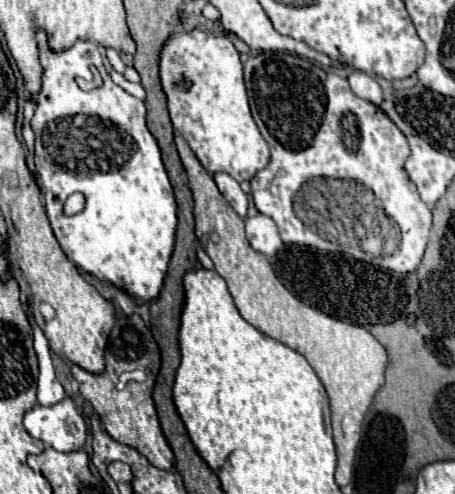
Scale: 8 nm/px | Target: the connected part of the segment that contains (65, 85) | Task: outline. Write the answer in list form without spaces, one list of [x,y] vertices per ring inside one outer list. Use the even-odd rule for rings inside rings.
[[[37,32],[37,42],[45,74],[31,126],[35,132],[35,164],[45,192],[45,210],[53,234],[67,258],[77,266],[105,282],[121,286],[135,302],[149,302],[161,292],[167,264],[175,246],[177,202],[161,162],[159,146],[147,130],[145,106],[141,100],[113,84],[95,42],[77,42],[73,48],[59,54],[47,48],[47,38],[43,32]],[[91,64],[99,70],[103,86],[85,92],[77,86],[75,74]],[[73,192],[85,194],[85,210],[77,216],[65,216],[63,204]]]

